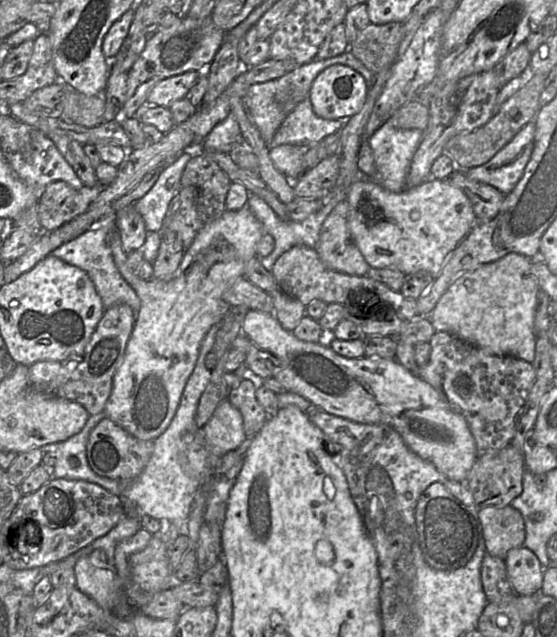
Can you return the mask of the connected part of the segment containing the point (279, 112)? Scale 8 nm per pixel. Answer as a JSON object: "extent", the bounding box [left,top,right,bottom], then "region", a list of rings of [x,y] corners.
{"extent":[245,50,375,145],"region":[[[348,50],[338,56],[325,60],[314,59],[311,62],[298,66],[286,75],[270,80],[264,83],[256,83],[248,88],[246,93],[245,104],[249,109],[251,117],[257,127],[264,142],[269,145],[275,132],[281,125],[286,115],[303,99],[309,97],[310,89],[317,75],[329,66],[334,64],[343,64],[358,71],[370,85],[375,74],[367,69],[357,58],[355,58]]]}

